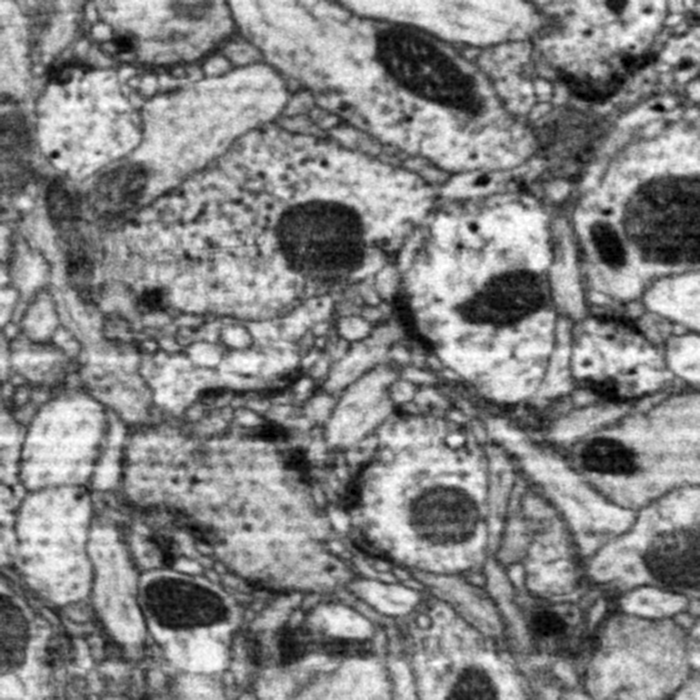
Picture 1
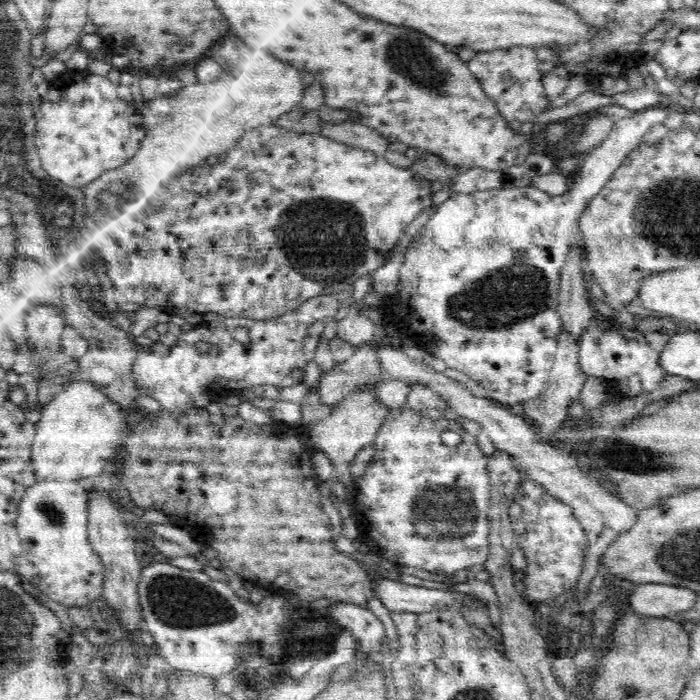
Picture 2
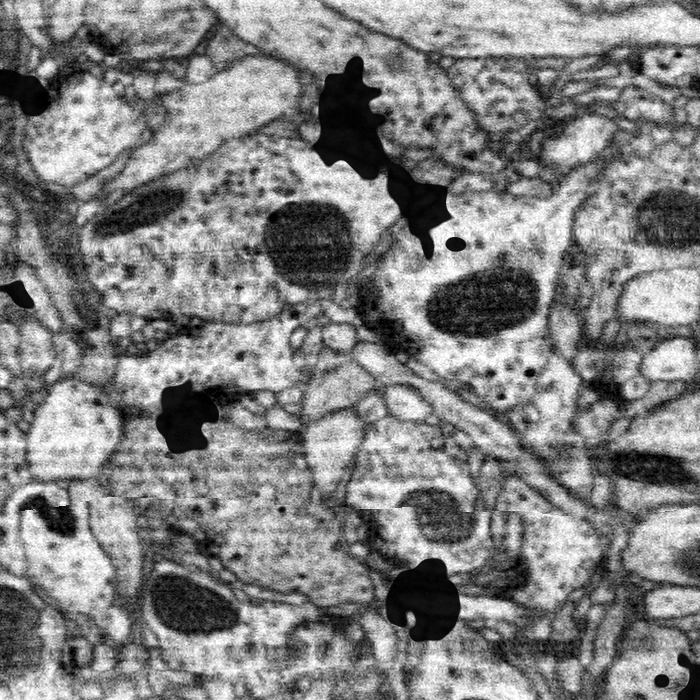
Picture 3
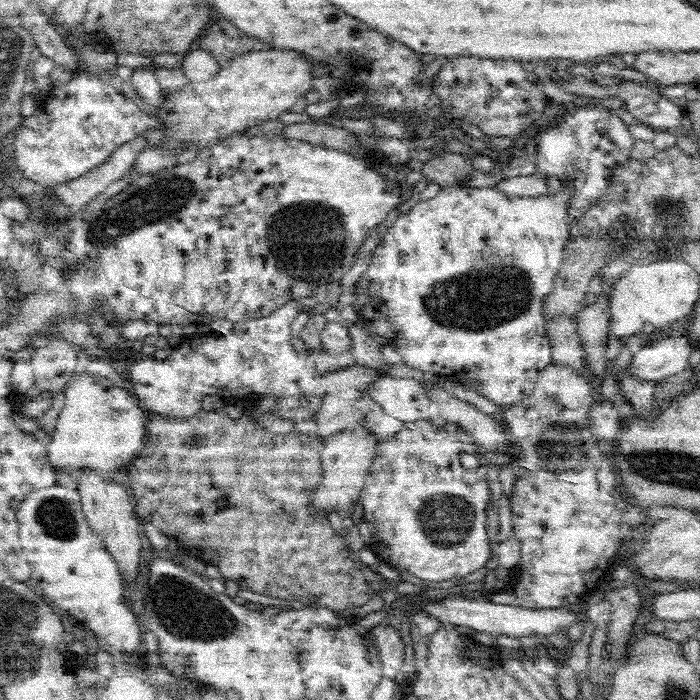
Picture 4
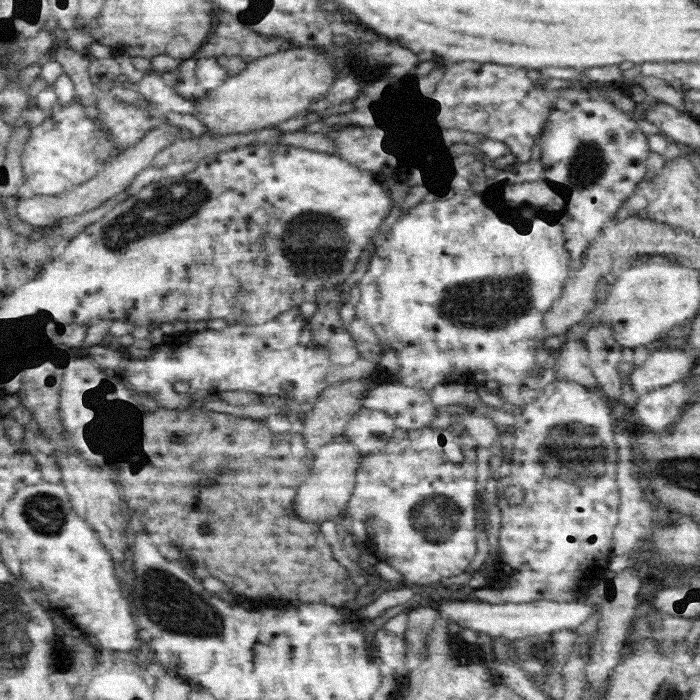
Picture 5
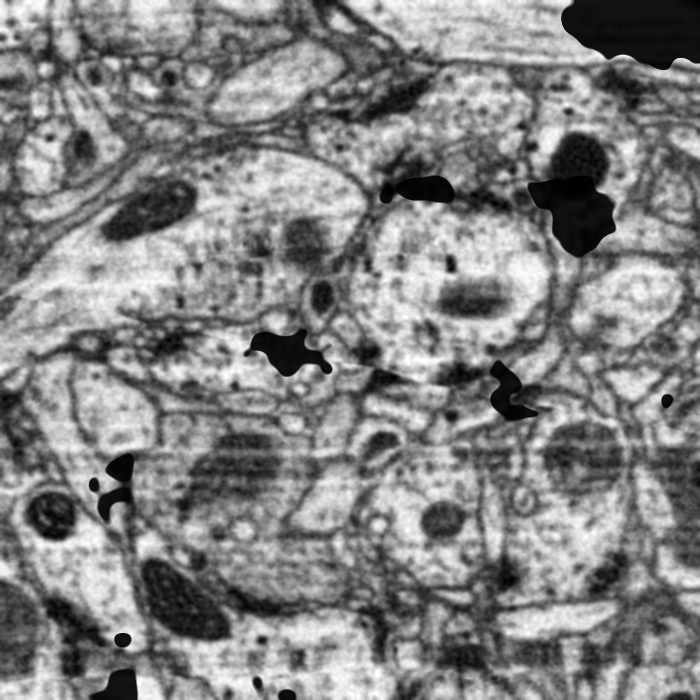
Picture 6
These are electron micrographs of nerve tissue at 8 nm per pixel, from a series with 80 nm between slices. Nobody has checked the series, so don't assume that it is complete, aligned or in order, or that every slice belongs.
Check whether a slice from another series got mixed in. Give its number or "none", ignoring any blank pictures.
none

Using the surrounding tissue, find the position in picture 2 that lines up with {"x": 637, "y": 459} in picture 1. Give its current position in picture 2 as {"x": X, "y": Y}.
{"x": 640, "y": 456}

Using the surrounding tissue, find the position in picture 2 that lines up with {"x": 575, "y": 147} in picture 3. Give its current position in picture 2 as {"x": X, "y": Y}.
{"x": 587, "y": 143}

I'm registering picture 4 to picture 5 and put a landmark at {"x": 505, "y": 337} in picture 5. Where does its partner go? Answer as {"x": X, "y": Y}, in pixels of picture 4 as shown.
{"x": 496, "y": 333}

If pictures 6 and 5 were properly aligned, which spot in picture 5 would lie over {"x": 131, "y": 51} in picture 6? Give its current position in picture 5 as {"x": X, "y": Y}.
{"x": 140, "y": 53}

